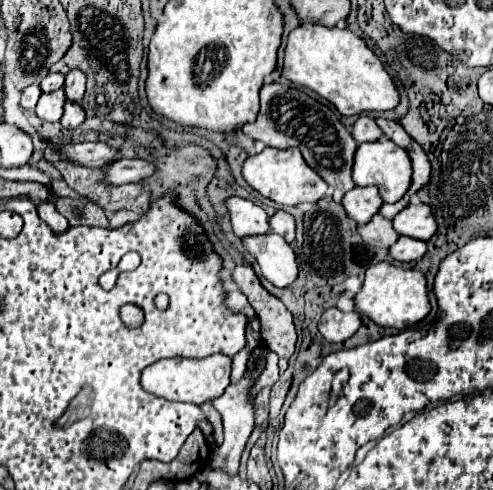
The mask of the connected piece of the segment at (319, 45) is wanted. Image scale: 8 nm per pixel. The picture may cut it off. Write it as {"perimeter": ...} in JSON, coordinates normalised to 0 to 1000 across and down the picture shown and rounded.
{"perimeter":[[[613,49],[592,61],[576,110],[576,155],[596,171],[645,188],[653,200],[673,208],[694,237],[783,229],[799,224],[811,208],[811,192],[771,118],[710,61],[657,57],[645,49]]]}

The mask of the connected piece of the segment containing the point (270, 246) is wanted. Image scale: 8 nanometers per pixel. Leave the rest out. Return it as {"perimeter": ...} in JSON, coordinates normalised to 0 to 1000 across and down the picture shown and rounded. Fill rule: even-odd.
{"perimeter":[[[556,473],[544,482],[511,482],[511,490],[495,490],[495,502],[523,531],[531,559],[560,588],[588,588],[604,567],[600,518],[572,482]]]}

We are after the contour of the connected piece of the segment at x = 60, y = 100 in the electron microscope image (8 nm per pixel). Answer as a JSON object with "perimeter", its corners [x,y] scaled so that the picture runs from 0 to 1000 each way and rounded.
{"perimeter":[[[130,180],[122,184],[110,184],[101,192],[85,192],[77,212],[73,212],[73,233],[77,241],[85,245],[97,245],[97,249],[118,249],[126,241],[126,220],[130,220],[130,208],[134,208],[134,192],[130,192]]]}

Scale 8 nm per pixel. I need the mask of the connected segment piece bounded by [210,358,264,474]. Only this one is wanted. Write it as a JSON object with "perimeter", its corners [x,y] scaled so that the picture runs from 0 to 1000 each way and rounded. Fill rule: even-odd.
{"perimeter":[[[519,731],[511,755],[499,755],[483,780],[467,784],[454,808],[430,816],[434,833],[450,845],[450,865],[454,865],[454,906],[430,922],[430,939],[426,939],[430,955],[450,955],[454,963],[467,963],[467,967],[483,963],[483,947],[487,947],[487,931],[495,922],[499,898],[515,878],[515,808],[507,804],[507,796],[531,755],[535,755],[535,731]]]}

